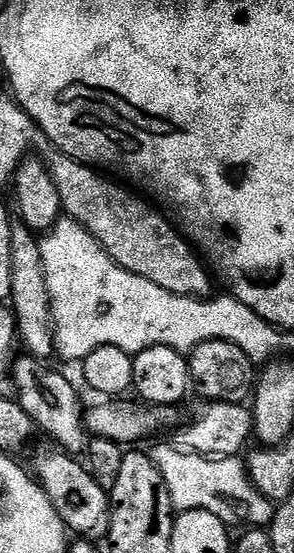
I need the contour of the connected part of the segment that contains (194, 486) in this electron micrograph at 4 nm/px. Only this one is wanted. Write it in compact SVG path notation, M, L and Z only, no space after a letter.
M172 444L155 447L151 457L169 489L174 511L211 512L211 516L219 516L230 528L265 528L273 518L274 503L257 491L240 457L215 459L204 454L186 454Z

